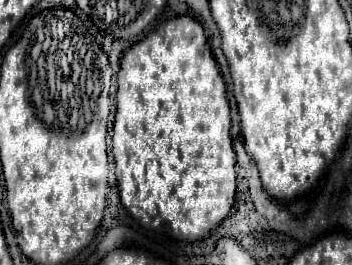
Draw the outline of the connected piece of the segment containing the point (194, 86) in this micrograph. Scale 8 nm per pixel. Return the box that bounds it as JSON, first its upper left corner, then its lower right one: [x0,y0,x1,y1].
[113,16,235,242]

